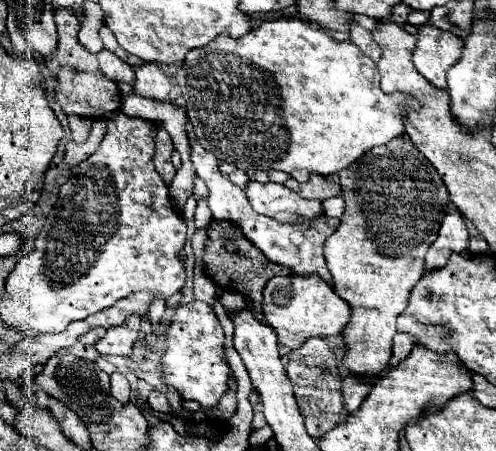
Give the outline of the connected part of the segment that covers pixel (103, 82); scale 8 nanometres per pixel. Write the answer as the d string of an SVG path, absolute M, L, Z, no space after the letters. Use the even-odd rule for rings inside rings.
M57 9L55 11L55 23L57 23L57 35L59 35L59 49L51 57L45 59L49 71L57 79L55 89L55 101L61 105L65 115L85 115L91 119L103 119L105 113L117 111L121 105L121 93L117 89L117 83L107 79L97 63L97 57L89 51L85 51L77 41L79 31L79 17L71 9Z

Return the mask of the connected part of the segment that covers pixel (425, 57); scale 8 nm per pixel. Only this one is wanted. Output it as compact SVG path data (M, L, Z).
M433 25L419 27L417 47L413 51L415 69L435 87L445 89L445 73L461 57L463 39L451 31Z

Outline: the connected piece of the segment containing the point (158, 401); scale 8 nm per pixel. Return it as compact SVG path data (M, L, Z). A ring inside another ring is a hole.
M151 391L151 395L149 395L147 401L149 401L149 405L151 405L155 411L159 411L159 413L169 413L169 405L167 405L167 399L165 399L163 393Z

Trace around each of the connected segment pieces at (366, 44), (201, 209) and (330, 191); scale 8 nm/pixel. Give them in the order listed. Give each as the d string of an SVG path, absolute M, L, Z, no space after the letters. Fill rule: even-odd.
M351 23L351 27L349 27L349 41L351 43L355 43L365 55L369 55L373 61L377 61L379 59L379 49L377 49L377 45L373 43L373 39L371 39L371 31L367 31L365 27L361 27L361 25L357 25L357 23Z
M197 201L197 209L195 209L195 227L203 227L203 225L209 225L211 223L211 213L209 213L209 207L205 201Z
M317 175L309 177L309 181L305 181L305 183L295 183L293 179L289 179L287 185L289 185L291 189L295 189L295 191L297 191L301 197L305 197L305 199L319 199L319 201L321 201L321 199L335 197L335 195L341 193L339 183L331 183L331 181L327 181L325 177L317 177Z

